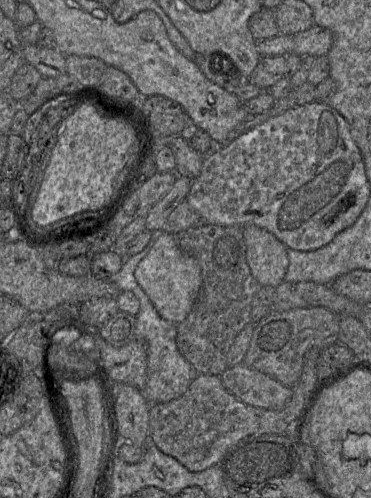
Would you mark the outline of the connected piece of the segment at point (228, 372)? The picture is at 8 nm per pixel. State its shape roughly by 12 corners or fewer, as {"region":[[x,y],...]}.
{"region":[[244,363],[220,379],[240,401],[281,410],[293,388]]}

